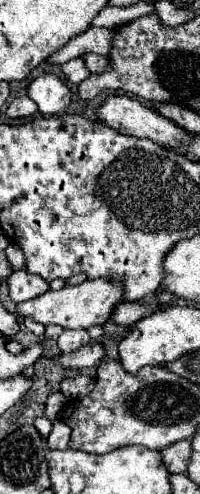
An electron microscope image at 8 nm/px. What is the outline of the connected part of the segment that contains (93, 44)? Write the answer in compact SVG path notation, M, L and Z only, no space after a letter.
M90 27L88 31L84 31L82 35L78 35L76 39L70 39L60 51L56 51L48 61L50 63L56 63L56 65L62 65L64 63L64 55L66 55L66 61L74 59L74 57L80 57L84 53L98 53L98 55L108 55L110 47L112 47L112 39L114 39L114 33L118 31L120 27L110 27L110 29L94 29Z

